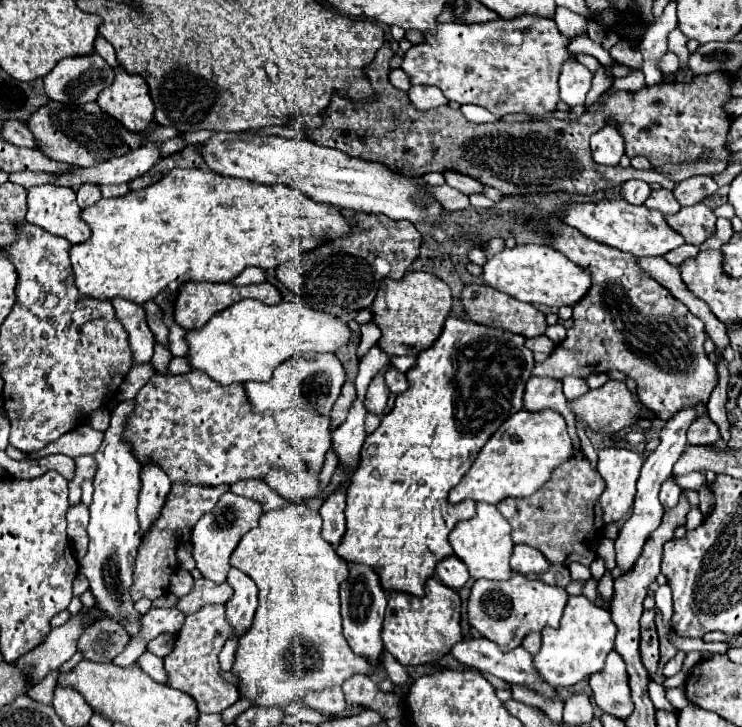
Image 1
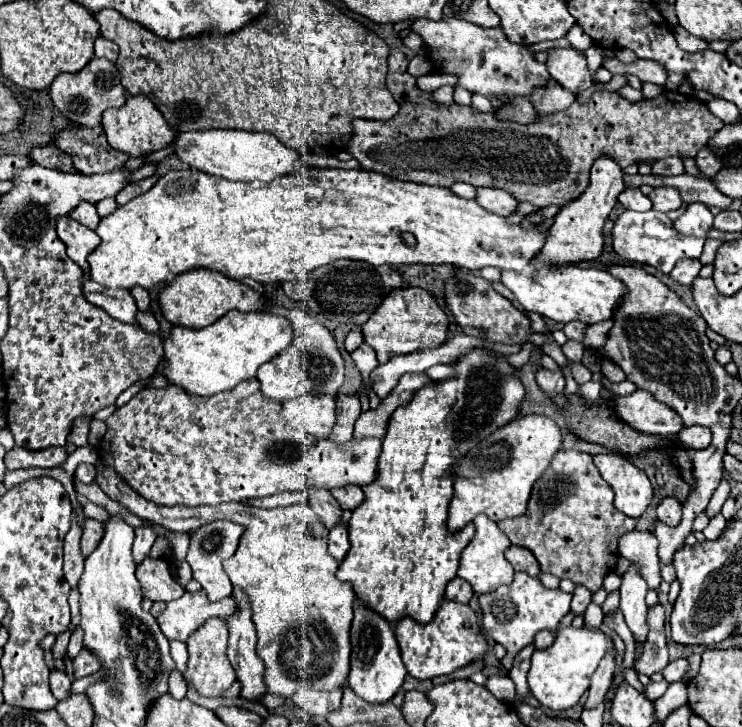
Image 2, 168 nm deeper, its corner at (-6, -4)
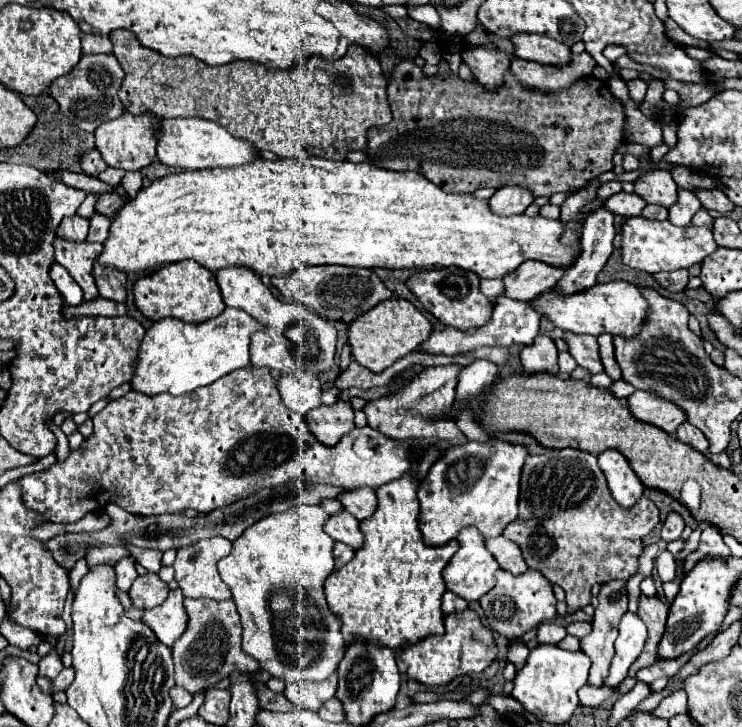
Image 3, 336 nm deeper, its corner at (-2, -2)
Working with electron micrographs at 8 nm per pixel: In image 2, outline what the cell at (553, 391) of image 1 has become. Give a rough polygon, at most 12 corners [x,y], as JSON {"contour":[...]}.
{"contour":[[540,368],[536,382],[548,396],[562,394],[564,376]]}

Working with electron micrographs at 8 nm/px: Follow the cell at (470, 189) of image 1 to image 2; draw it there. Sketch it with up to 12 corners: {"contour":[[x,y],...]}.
{"contour":[[478,188],[476,202],[488,212],[510,216],[518,208],[512,194]]}

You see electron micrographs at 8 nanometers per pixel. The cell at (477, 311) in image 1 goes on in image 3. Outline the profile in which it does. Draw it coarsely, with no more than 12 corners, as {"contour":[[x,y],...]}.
{"contour":[[460,268],[426,270],[408,286],[458,330],[486,326],[492,302]]}

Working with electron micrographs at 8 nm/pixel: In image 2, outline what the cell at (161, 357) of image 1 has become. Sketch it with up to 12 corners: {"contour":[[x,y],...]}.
{"contour":[[136,312],[136,322],[158,332],[158,322],[150,312]]}

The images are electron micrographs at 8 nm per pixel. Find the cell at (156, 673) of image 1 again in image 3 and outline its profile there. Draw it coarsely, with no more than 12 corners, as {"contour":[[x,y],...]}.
{"contour":[[174,686],[170,698],[176,708],[184,708],[192,702],[180,686]]}

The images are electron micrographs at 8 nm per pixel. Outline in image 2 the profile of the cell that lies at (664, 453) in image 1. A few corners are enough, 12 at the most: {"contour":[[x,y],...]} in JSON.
{"contour":[[636,566],[622,578],[620,612],[636,644],[648,636],[646,582]]}

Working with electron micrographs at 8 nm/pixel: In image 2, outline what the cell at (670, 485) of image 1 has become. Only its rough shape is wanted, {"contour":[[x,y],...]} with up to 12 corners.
{"contour":[[674,498],[658,504],[658,520],[666,526],[678,526],[682,506]]}

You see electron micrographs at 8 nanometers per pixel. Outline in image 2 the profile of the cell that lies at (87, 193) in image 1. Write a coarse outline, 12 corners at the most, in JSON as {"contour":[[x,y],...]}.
{"contour":[[80,204],[70,214],[78,224],[94,230],[100,222],[94,204]]}

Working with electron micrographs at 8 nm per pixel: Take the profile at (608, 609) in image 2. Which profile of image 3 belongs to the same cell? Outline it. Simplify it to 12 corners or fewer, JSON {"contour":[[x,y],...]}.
{"contour":[[622,580],[602,584],[592,632],[580,650],[590,686],[608,676],[618,622],[628,608]]}

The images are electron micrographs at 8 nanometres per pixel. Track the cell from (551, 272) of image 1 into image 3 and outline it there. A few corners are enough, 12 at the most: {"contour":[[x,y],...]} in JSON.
{"contour":[[626,280],[530,304],[554,326],[634,336],[648,308]]}

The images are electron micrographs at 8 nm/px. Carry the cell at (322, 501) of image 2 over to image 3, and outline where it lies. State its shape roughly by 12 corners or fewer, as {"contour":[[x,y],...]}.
{"contour":[[346,510],[332,514],[324,532],[352,548],[362,546],[358,520]]}

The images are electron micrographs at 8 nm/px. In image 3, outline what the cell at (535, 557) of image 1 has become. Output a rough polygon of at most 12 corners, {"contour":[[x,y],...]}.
{"contour":[[504,536],[486,538],[500,568],[512,574],[528,570],[520,546]]}

